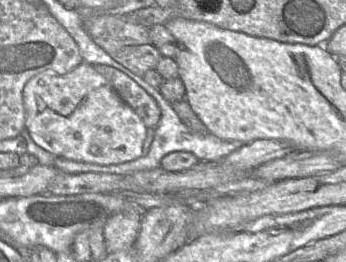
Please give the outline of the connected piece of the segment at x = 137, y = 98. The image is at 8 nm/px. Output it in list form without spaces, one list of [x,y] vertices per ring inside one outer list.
[[[93,64],[95,70],[110,83],[120,98],[143,120],[147,128],[156,128],[161,118],[157,101],[120,70],[103,64]]]

